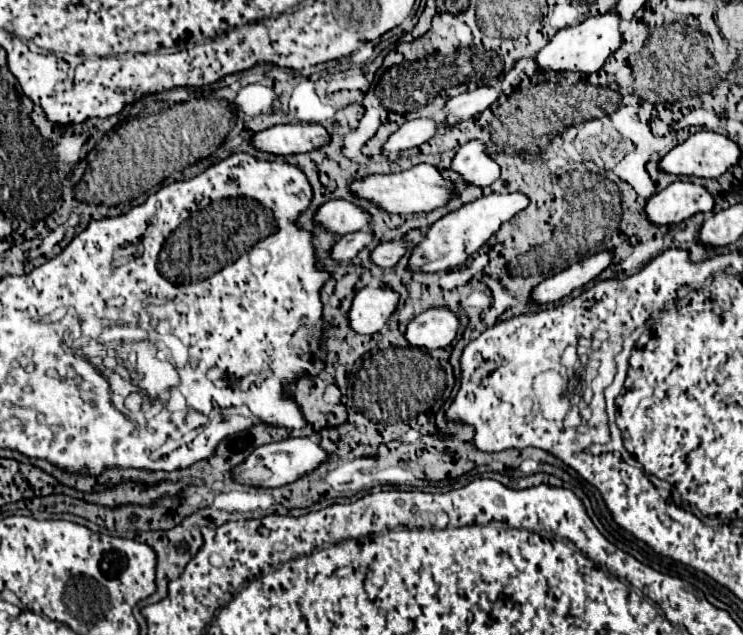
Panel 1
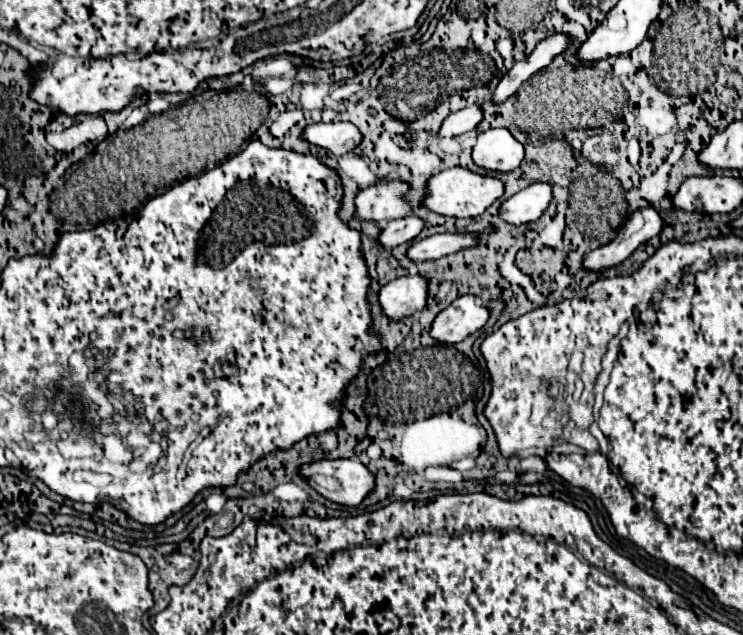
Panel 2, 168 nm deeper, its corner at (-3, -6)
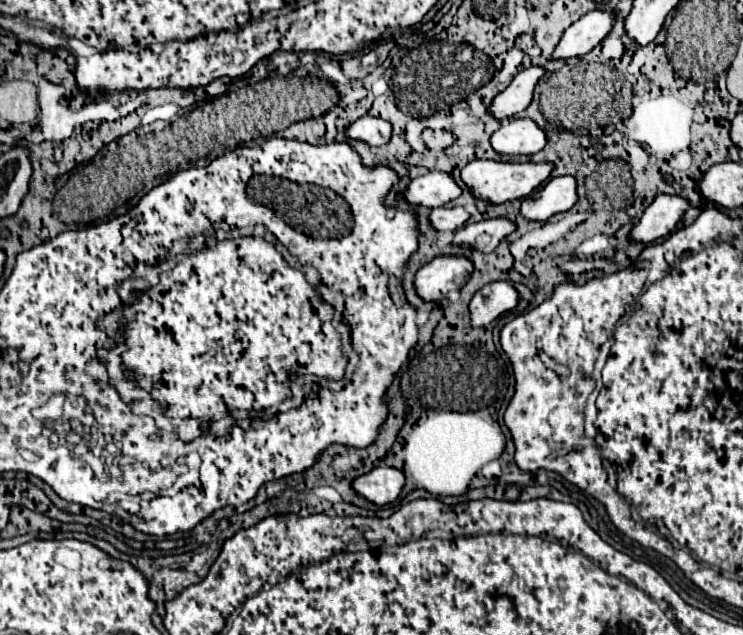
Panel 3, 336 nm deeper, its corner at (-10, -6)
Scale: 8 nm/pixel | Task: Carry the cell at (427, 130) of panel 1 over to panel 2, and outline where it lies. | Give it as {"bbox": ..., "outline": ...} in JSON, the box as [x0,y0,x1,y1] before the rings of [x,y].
{"bbox":[438,104,484,138],"outline":[[[472,104],[472,106],[464,108],[464,110],[458,110],[458,112],[450,114],[444,120],[438,136],[444,138],[444,136],[458,136],[458,134],[470,132],[470,130],[474,130],[482,122],[482,118],[484,118],[482,108],[478,104]]]}

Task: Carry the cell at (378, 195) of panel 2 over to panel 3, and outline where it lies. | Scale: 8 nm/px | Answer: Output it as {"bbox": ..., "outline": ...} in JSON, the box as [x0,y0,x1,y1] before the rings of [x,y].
{"bbox":[397,172,461,208],"outline":[[[427,172],[419,178],[413,178],[403,192],[397,192],[397,198],[413,206],[439,208],[445,202],[457,198],[459,194],[461,194],[461,188],[453,182],[449,174]]]}

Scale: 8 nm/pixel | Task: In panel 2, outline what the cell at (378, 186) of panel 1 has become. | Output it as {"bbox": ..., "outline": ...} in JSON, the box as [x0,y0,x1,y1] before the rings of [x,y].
{"bbox":[424,168,504,218],"outline":[[[448,168],[442,170],[440,174],[432,176],[428,182],[430,194],[424,198],[424,204],[438,214],[444,216],[454,216],[454,218],[470,218],[470,216],[480,216],[494,200],[498,200],[504,194],[504,182],[488,176],[488,174],[476,174],[468,168]]]}

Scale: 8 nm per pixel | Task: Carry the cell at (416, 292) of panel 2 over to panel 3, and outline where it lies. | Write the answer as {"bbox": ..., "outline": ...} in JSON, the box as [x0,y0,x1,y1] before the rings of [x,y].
{"bbox":[413,256,473,302],"outline":[[[439,256],[417,270],[413,286],[423,302],[439,302],[459,290],[469,280],[471,272],[473,264],[467,258]]]}

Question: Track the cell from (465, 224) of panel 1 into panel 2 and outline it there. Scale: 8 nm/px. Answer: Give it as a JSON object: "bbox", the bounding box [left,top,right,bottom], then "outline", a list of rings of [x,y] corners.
{"bbox":[500,182,552,226],"outline":[[[534,182],[500,206],[500,218],[516,226],[534,222],[546,212],[552,198],[552,186],[548,182]]]}

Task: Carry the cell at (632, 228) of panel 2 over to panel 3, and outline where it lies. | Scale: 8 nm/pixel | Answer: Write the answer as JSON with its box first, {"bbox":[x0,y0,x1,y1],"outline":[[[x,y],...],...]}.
{"bbox":[629,196,687,244],"outline":[[[657,196],[651,206],[645,208],[643,216],[633,224],[629,232],[629,242],[649,244],[655,242],[677,228],[677,222],[687,210],[687,202],[679,196]]]}

